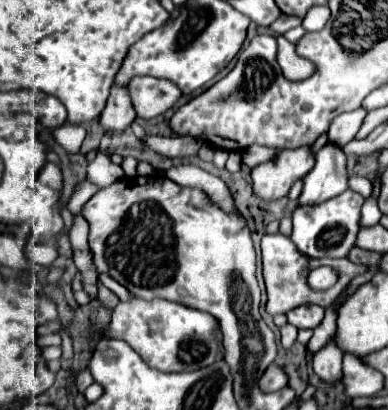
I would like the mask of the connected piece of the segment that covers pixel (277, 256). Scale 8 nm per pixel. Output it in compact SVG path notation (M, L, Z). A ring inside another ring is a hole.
M276 232L276 234L264 234L262 236L262 266L264 266L264 282L266 282L266 292L268 292L268 302L266 302L266 312L268 314L284 314L296 306L302 304L318 304L322 308L328 308L338 294L342 292L342 288L358 274L362 274L366 270L366 266L362 264L352 264L348 258L322 258L322 260L312 260L308 256L304 256L302 252L298 252L298 248L294 246L294 242ZM318 266L330 266L338 272L338 280L334 286L330 286L328 290L314 290L308 286L308 274L310 270L318 268Z

